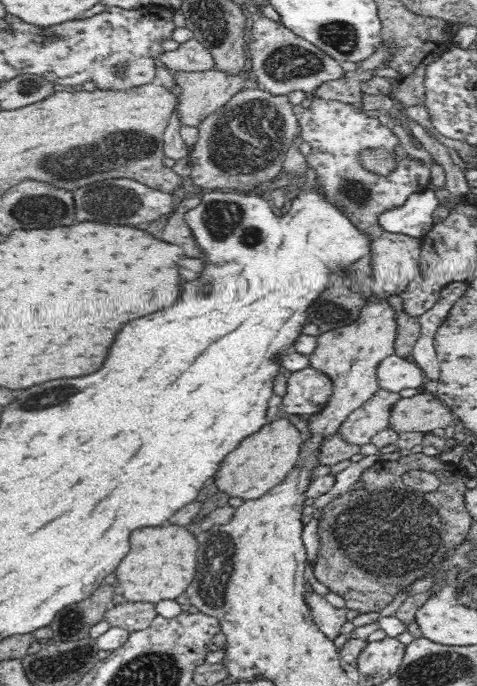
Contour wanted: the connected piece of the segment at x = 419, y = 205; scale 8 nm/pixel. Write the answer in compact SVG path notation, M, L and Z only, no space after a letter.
M419 190L406 196L402 204L390 205L378 214L378 230L390 234L402 234L414 239L422 240L430 229L433 228L434 211L440 207L440 202L435 194L428 190Z

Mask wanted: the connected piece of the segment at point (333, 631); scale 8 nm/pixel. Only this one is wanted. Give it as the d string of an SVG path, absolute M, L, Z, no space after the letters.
M310 593L308 601L314 615L314 621L324 636L332 643L336 638L340 638L344 634L342 626L347 621L345 617L347 608L335 608L324 599L324 596L316 593Z

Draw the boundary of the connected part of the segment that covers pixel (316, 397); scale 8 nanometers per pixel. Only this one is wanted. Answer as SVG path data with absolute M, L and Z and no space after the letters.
M312 367L287 373L287 391L282 411L289 414L310 414L318 409L332 390L330 379Z

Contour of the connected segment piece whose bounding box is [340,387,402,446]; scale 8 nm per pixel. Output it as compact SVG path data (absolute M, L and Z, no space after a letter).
M379 387L372 398L348 415L342 424L340 435L360 446L370 442L373 436L390 427L394 406L401 398L399 392Z

